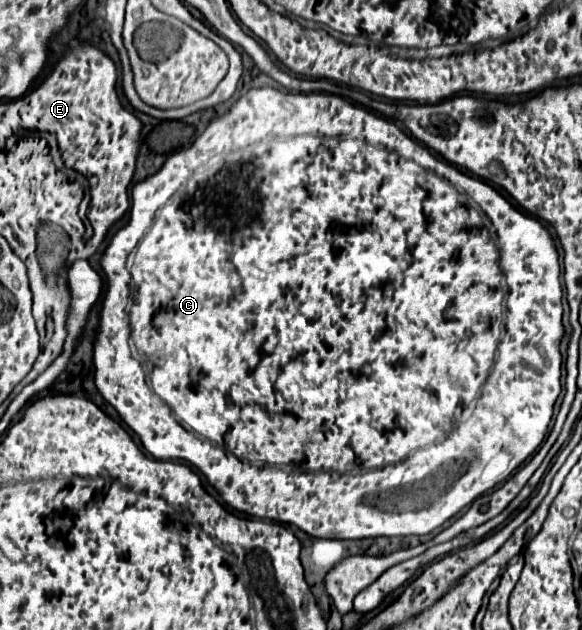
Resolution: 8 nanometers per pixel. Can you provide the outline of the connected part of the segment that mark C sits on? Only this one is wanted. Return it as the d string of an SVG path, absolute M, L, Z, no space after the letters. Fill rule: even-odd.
M251 88L251 90L249 90L249 92L247 92L247 94L243 94L243 96L241 96L241 98L239 98L239 100L237 100L237 104L235 104L235 106L233 106L233 108L231 108L231 110L229 110L229 112L227 112L227 114L225 114L225 116L219 116L219 118L215 118L215 120L213 120L213 122L211 122L211 124L209 124L209 126L207 126L207 128L205 128L205 132L203 132L203 134L199 134L199 136L197 136L197 138L195 138L195 142L193 142L193 144L191 144L191 146L189 146L189 148L183 148L183 150L179 150L179 152L175 152L175 154L171 154L171 156L169 156L169 158L167 158L167 162L165 162L165 164L163 164L163 168L161 168L161 170L159 170L159 172L157 172L157 174L153 174L153 176L149 176L149 178L147 178L147 180L143 180L143 182L139 182L139 184L135 184L135 186L133 186L133 204L131 204L131 220L129 220L129 224L127 224L127 226L125 226L125 228L121 228L121 230L119 230L119 232L117 232L117 234L115 234L115 236L113 236L113 240L111 240L111 244L109 244L109 248L107 248L107 250L105 250L105 254L103 254L103 260L101 260L101 266L103 266L103 270L105 270L105 274L107 274L107 294L105 294L105 300L103 300L103 308L101 308L101 324L99 324L99 334L97 334L97 338L95 338L95 352L93 352L93 364L95 364L95 384L97 384L97 390L99 390L99 392L101 392L101 396L103 396L103 398L105 398L105 400L107 400L107 402L109 402L109 404L111 404L111 406L113 406L113 408L115 408L115 410L117 410L117 412L119 412L119 416L121 416L121 418L123 418L123 420L125 420L125 424L127 424L127 426L129 426L129 428L131 428L131 430L133 430L133 432L135 432L135 434L137 434L137 436L139 436L139 438L141 438L141 444L143 444L143 446L145 446L145 450L147 450L147 452L149 452L149 454L153 454L153 456L155 456L155 458L157 458L157 460L185 460L185 462L189 462L189 464L191 464L191 466L195 466L195 468L197 468L197 470L199 470L199 472L201 472L201 474L203 474L203 476L205 476L205 478L207 478L207 480L209 480L209 484L211 484L211 486L213 486L213 488L215 488L215 490L217 490L217 492L219 492L219 494L221 494L221 498L223 498L223 500L225 500L225 504L227 504L227 506L231 506L231 508L233 508L233 510L237 510L237 512L245 512L245 514L249 514L249 516L255 516L255 518L263 518L263 520L275 520L275 522L285 522L285 524L293 524L293 526L297 526L297 528L301 528L301 530L303 530L303 532L307 532L307 534L309 534L309 536L313 536L313 538L337 538L337 540L349 540L349 538L351 538L351 540L361 540L361 538L377 538L377 536L399 536L399 538L403 538L403 536L413 536L413 534L419 534L419 536L423 536L423 534L429 534L429 532L433 532L433 530L435 530L435 528L437 528L437 526L441 526L441 524L443 524L443 522L445 522L445 520L449 520L449 518L453 518L453 516L455 516L455 514L459 514L459 512L461 512L461 510L463 510L463 508L465 508L465 506L469 506L469 504L471 504L471 502L473 502L473 500L477 500L477 498L479 498L479 496L483 496L483 494L485 494L485 492L489 492L489 490L493 490L493 488L495 488L495 486L497 486L497 484L501 484L501 482L505 482L505 480L507 480L507 478L509 478L509 476L511 476L511 474L513 474L513 472L515 472L515 470L517 470L517 468L519 468L519 466L521 466L521 464L523 464L523 462L525 462L525 460L527 460L527 458L529 458L529 456L531 456L531 454L533 454L533 452L535 452L535 450L537 450L537 448L539 448L539 444L541 444L541 442L543 442L543 438L545 438L545 432L547 432L547 426L549 426L549 422L551 422L551 416L553 416L553 404L555 404L555 400L557 400L557 396L559 396L559 392L561 392L561 384L559 384L559 378L561 378L561 340L563 340L563 336L565 336L565 328L563 328L563 322L561 322L561 316L563 316L563 306L561 306L561 296L563 296L563 292L561 292L561 278L560 278L560 276L561 276L561 266L560 266L560 263L559 263L559 258L557 258L557 250L555 250L555 244L553 244L553 238L551 238L551 236L549 236L549 232L547 232L547 230L545 230L545 226L543 226L543 224L541 224L541 222L539 222L539 220L535 220L535 218L531 218L531 216L527 216L527 214L523 214L523 212L519 212L519 210L517 210L517 208L513 208L513 206L511 206L511 204L509 204L509 202L507 202L507 200L505 200L505 198L503 198L503 196L501 196L501 194L499 194L499 192L497 192L497 190L495 190L495 188L493 188L493 186L489 186L489 184L485 184L485 182L483 182L483 180L479 180L479 178L473 178L473 176L467 176L467 174L463 174L463 172L459 172L459 170L457 170L457 168L455 168L455 166L451 166L451 164L447 164L447 162L443 162L443 160L439 160L439 158L435 158L435 156L433 156L433 154L431 154L431 152L429 152L429 150L427 150L427 148L425 148L425 146L423 146L423 144L421 144L421 142L417 142L417 140L415 140L415 138L411 138L411 136L409 136L409 134L405 134L405 132L403 132L403 130L401 130L401 128L399 128L399 126L397 126L397 124L393 124L393 122L389 122L389 120L387 120L387 118L383 118L383 116L377 116L377 114L373 114L373 112L369 112L369 110L365 110L365 108L361 108L361 106L357 106L357 104L351 104L351 102L347 102L347 100L343 100L343 98L339 98L339 96L331 96L331 94L319 94L319 93L325 93L325 92L312 92L312 93L308 93L308 94L305 94L305 93L294 93L294 92L289 92L289 94L281 94L281 92L277 92L277 90L273 90L273 88ZM483 214L487 214L487 218L489 218L489 220L491 220L491 222L493 222L493 226L495 226L495 231L494 231L494 232L493 232L493 233L492 233L492 232L489 232L489 228L487 228L487 226L483 226L483 222L485 222L485 220L483 220ZM497 240L499 240L499 246L501 246L501 272L503 272L503 274L505 274L505 281L506 281L506 286L505 286L505 290L501 290L501 278L503 278L503 274L501 274L501 272L499 272L499 266L497 266L497 258L499 258L499 252L497 252L497 247L498 247L498 244L497 244ZM215 278L217 278L217 282L219 282L219 286L215 286L215 284L213 284L213 280L215 280ZM503 294L505 294L505 298L504 298L504 299L506 299L506 306L505 306L505 309L504 309L504 310L503 310L503 311L504 311L504 313L503 313L503 312L501 312L501 300L503 300ZM477 396L479 396L479 400L477 400L477 406L475 406L475 410L473 410L473 414L471 414L471 416L469 416L469 418L467 418L467 420L465 420L465 422L461 422L461 424L457 424L457 422L459 422L459 420L461 420L461 418L459 418L459 416L463 416L463 410L465 410L465 406L467 406L467 404L469 404L469 402L471 402L471 400L475 400L475 398L477 398Z

